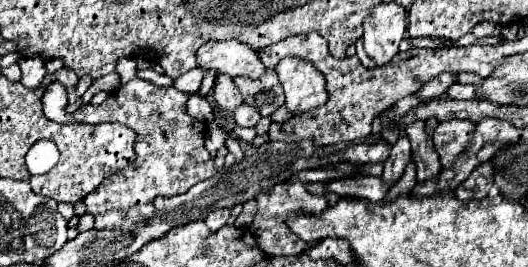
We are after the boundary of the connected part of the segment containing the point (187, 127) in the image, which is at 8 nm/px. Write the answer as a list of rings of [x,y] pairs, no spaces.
[[[132,79],[120,85],[108,99],[94,107],[82,105],[78,111],[66,111],[66,95],[62,83],[52,83],[44,91],[44,115],[56,123],[124,123],[136,131],[136,161],[128,169],[106,175],[104,181],[92,191],[84,203],[88,213],[96,219],[96,229],[128,229],[136,221],[152,215],[154,199],[164,195],[186,193],[198,181],[204,181],[216,173],[214,161],[204,147],[206,125],[186,111],[188,95],[176,91],[174,87],[158,87],[150,81]]]

